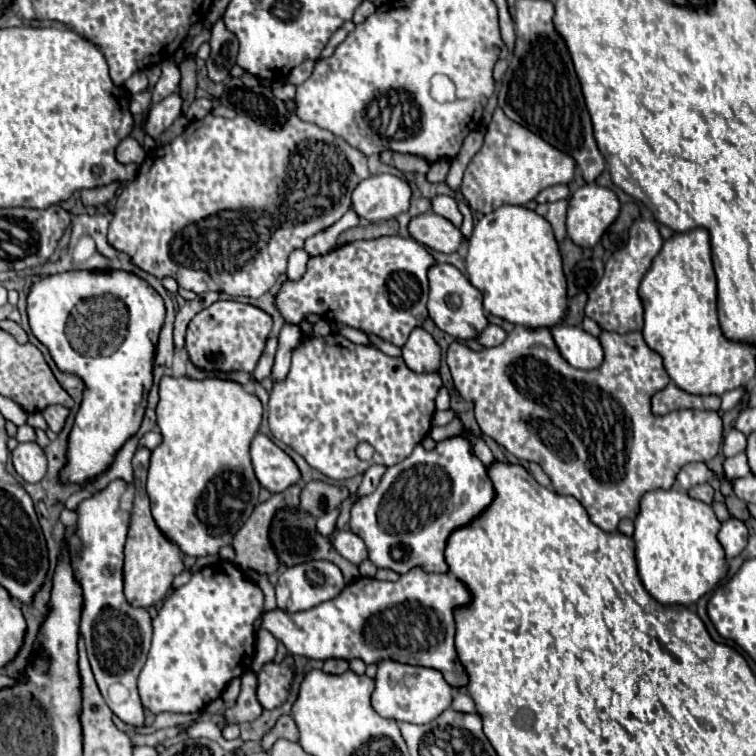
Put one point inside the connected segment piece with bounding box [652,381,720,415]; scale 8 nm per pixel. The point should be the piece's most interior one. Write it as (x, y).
(670, 398)

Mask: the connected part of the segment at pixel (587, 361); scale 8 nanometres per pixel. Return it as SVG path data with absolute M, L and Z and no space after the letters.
M558 323L550 327L550 333L554 337L554 343L560 351L560 355L578 369L596 369L602 359L602 347L596 337L586 333L582 327L572 327Z

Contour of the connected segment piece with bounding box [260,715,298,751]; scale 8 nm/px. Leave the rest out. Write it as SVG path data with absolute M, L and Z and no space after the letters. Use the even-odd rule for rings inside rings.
M280 715L278 721L274 723L274 727L262 737L260 745L264 751L268 751L276 739L288 739L288 741L296 741L298 733L296 733L296 723L292 721L290 715Z

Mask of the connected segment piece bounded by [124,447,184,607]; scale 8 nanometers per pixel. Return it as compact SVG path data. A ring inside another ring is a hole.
M140 447L132 459L136 497L134 497L134 509L130 515L128 541L124 547L124 595L126 595L128 603L134 607L150 607L156 601L164 599L166 591L172 587L172 579L184 569L184 563L180 557L180 547L164 537L164 533L158 529L158 525L150 513L150 499L146 493L148 463L150 463L150 451Z

